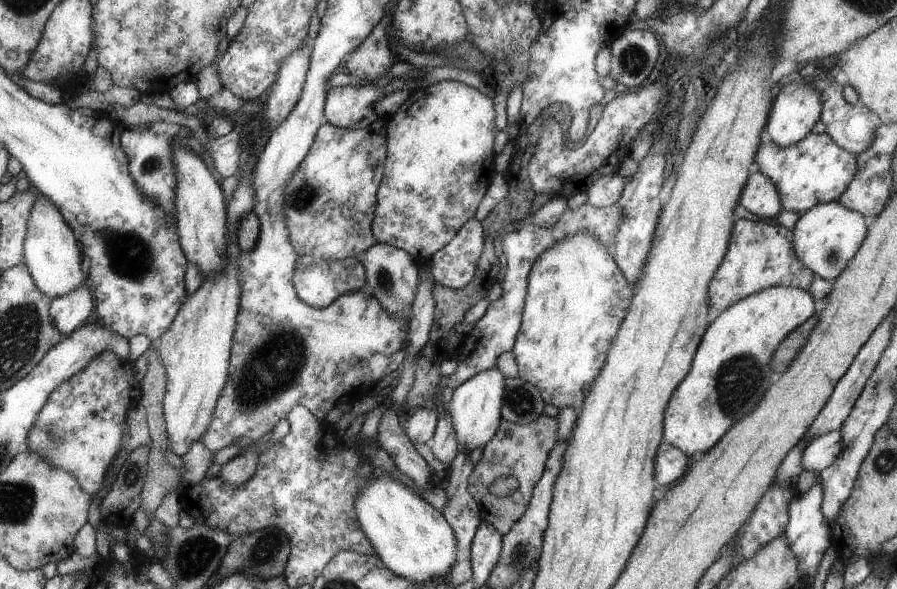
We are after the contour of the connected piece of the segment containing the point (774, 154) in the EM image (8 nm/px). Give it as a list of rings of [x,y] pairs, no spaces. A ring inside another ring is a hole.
[[[810,132],[802,140],[784,148],[764,137],[760,143],[760,152],[756,152],[755,162],[759,171],[778,186],[778,191],[782,194],[783,210],[800,216],[816,205],[840,200],[859,168],[856,154],[842,148],[826,132]]]

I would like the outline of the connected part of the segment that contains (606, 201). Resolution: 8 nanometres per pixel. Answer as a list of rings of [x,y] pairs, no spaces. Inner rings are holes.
[[[610,169],[589,188],[587,191],[587,203],[595,205],[598,208],[616,204],[627,182],[628,179],[620,177],[618,172]]]

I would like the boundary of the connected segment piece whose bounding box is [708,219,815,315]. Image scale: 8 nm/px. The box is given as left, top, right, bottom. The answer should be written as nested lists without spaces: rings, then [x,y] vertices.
[[[739,219],[735,222],[727,254],[724,255],[719,270],[715,272],[712,288],[708,290],[708,296],[712,298],[710,304],[717,315],[727,311],[739,300],[770,287],[809,290],[815,275],[811,268],[799,260],[793,236],[792,231],[781,225],[747,219]]]

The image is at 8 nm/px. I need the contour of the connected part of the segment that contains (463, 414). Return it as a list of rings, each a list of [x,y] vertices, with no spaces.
[[[496,366],[475,374],[466,383],[453,390],[453,397],[447,411],[451,416],[459,446],[462,445],[469,451],[479,446],[483,447],[502,426],[504,420],[501,408],[504,390],[506,390],[506,379]]]

